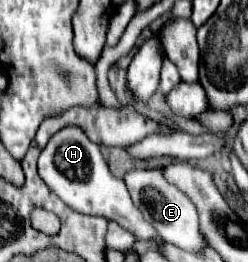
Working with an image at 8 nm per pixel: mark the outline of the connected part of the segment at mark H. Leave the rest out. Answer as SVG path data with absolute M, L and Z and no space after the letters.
M66 125L66 129L50 137L46 149L40 153L38 159L38 175L74 211L84 215L100 215L106 217L108 221L116 221L128 231L132 231L138 239L152 237L156 239L156 243L162 241L154 231L154 227L148 221L144 221L142 213L130 201L126 183L110 173L100 153L100 145L90 141L90 137L86 137L86 133L82 133L82 129L78 129L76 125Z

